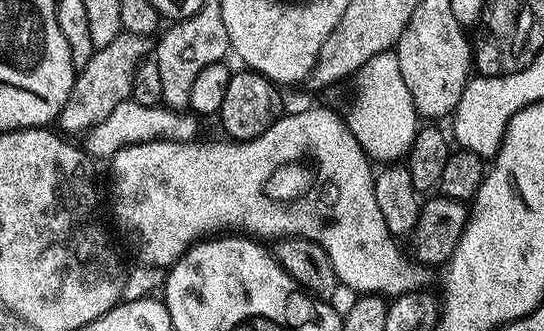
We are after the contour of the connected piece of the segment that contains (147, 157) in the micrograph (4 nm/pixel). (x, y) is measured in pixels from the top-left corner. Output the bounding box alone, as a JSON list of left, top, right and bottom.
[110,107,433,297]

